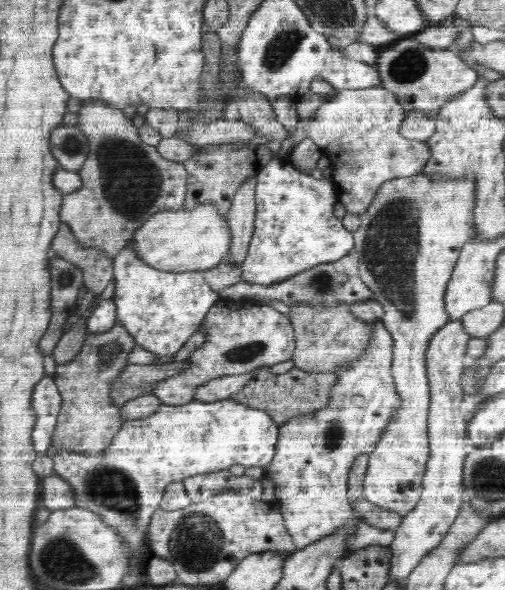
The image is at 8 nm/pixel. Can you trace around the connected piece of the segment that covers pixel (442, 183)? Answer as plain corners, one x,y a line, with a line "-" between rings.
422,173
406,178
392,179
378,189
374,201
362,214
361,227
353,232
359,258
361,280
373,292
373,298
384,308
381,318
394,340
392,345
392,377
398,397
402,398
398,411
390,417
390,423
382,431
374,451
368,456
369,464
363,479
363,497
366,501
405,516
421,498
422,480
428,465
430,453
429,432
427,431
430,386
428,363
425,351
433,335
449,321
445,310
445,295
454,266
458,261
461,247
475,236
474,208
477,194
477,180
466,176
460,180
446,180
444,176
424,176

